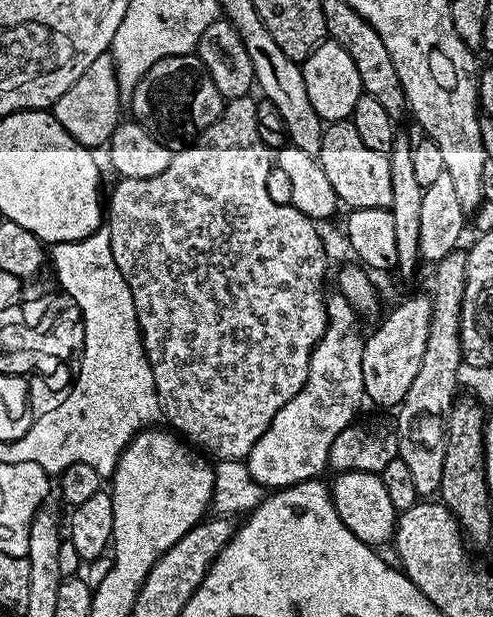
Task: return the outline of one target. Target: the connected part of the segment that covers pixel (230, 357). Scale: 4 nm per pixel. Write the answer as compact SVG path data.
M246 95L227 101L222 114L205 132L201 132L193 143L173 151L170 166L166 166L162 174L154 178L117 179L112 197L106 200L106 231L110 238L110 250L134 298L140 340L154 374L154 386L163 419L168 419L181 437L187 438L197 449L217 461L244 460L250 454L254 442L266 434L274 414L278 414L278 410L282 410L282 406L286 406L286 402L290 402L290 398L302 390L310 370L312 352L328 325L328 306L324 292L324 271L328 268L328 260L324 257L324 240L316 229L319 227L309 216L291 204L272 201L266 191L266 174L270 174L274 167L274 156L265 148L262 138L258 138L257 101L252 99L251 95Z

